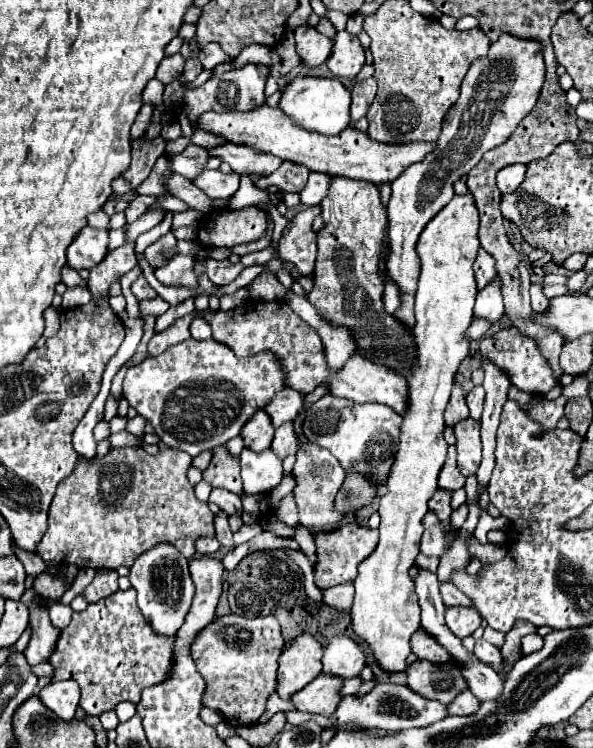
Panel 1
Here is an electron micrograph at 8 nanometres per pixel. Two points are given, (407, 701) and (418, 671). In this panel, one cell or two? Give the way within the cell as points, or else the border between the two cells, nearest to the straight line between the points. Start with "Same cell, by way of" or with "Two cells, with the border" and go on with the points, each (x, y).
Two cells, with the border (407, 685), (413, 692), (417, 692), (417, 694), (423, 696), (423, 698), (429, 700), (438, 700), (440, 703), (448, 705)

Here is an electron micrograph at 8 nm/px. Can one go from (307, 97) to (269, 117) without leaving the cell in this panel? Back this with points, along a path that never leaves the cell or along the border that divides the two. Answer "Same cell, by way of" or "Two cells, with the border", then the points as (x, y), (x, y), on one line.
Two cells, with the border (279, 107), (285, 111), (287, 116), (294, 120), (294, 123), (313, 132), (335, 135), (345, 130), (345, 128), (352, 126)

